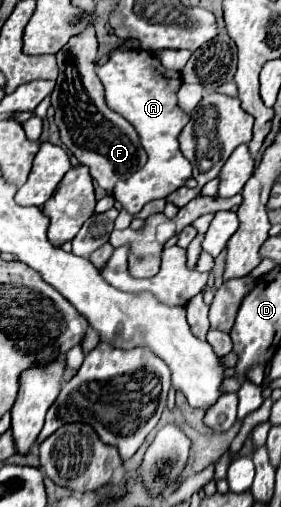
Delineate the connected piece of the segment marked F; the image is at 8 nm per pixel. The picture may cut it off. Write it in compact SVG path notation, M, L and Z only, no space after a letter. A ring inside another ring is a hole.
M89 23L77 37L71 37L65 47L57 53L59 77L55 91L51 93L51 103L55 107L55 123L61 133L63 145L79 159L81 165L91 169L91 177L107 191L115 187L117 181L133 175L147 161L147 153L139 143L137 131L125 117L113 113L105 107L105 89L97 77L97 37L95 27Z

